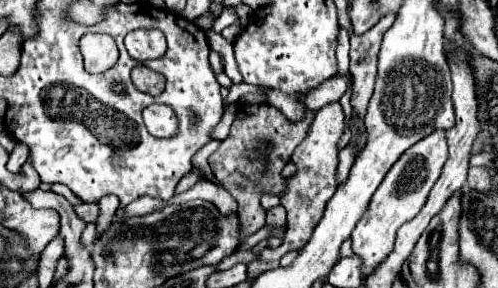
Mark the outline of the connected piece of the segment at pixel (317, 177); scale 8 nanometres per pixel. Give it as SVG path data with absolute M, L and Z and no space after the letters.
M327 104L325 108L319 110L319 114L315 114L311 128L307 130L305 140L295 148L293 152L293 164L297 166L297 174L289 180L285 180L287 184L287 194L281 198L281 204L287 210L287 222L289 228L285 232L285 240L279 248L265 248L261 252L261 260L281 260L283 254L291 252L291 250L301 250L307 240L311 238L315 226L319 224L321 216L323 216L323 208L327 206L327 200L335 194L335 170L337 170L337 142L341 138L343 132L343 110L341 104Z

